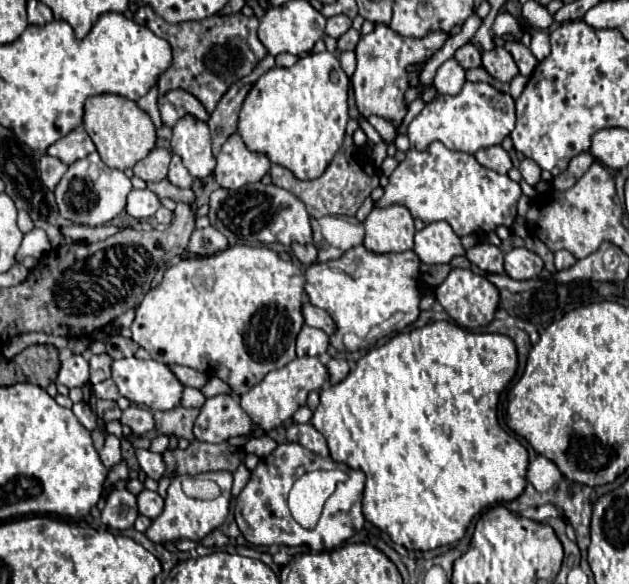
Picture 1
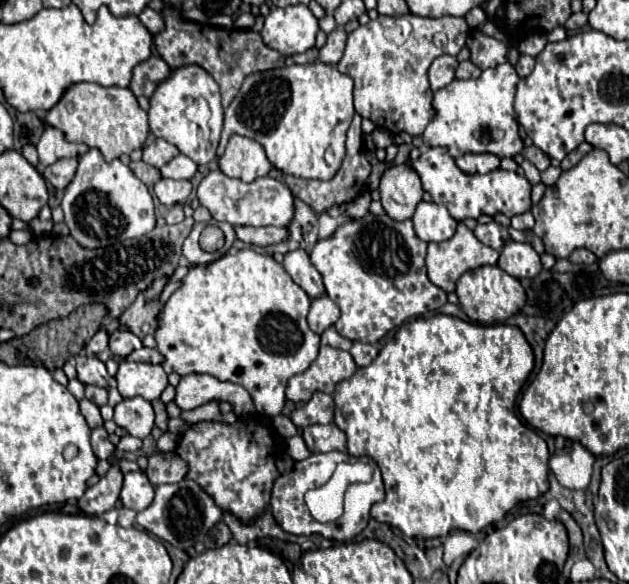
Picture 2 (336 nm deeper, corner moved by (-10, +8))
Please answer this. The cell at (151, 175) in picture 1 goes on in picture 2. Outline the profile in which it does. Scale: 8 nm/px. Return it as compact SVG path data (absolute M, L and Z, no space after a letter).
M156 139L156 141L152 141L150 145L144 147L144 157L142 157L142 159L144 159L148 165L162 167L162 165L166 165L170 159L174 159L178 153L180 153L178 147L174 147L172 143L168 143L168 141L164 141L164 139Z

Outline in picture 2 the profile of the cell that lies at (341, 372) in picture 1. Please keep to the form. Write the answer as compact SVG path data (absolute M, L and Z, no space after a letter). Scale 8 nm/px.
M354 343L350 349L350 355L354 357L354 363L358 367L366 367L376 359L378 349L374 345L368 345L368 343Z

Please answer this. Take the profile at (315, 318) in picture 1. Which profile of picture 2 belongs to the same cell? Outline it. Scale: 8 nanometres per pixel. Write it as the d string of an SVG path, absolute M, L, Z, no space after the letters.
M298 249L298 251L286 253L282 265L288 271L288 275L292 277L292 281L296 285L300 285L308 293L310 299L322 297L326 293L326 289L322 285L322 277L316 271L316 267L310 263L310 257L308 257L306 251Z

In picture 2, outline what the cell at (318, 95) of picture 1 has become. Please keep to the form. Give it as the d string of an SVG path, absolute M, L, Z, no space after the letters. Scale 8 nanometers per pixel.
M322 61L252 73L244 79L238 95L224 111L224 129L222 129L222 141L218 151L222 153L226 141L238 133L258 141L264 147L270 163L282 173L290 173L306 179L332 179L342 165L346 131L354 117L352 85L354 85L352 77L340 73L334 65Z

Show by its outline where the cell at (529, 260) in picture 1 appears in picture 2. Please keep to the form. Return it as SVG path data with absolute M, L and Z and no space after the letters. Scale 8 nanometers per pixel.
M516 241L504 245L504 249L500 251L498 267L516 279L536 277L542 271L540 255L534 251L534 247L530 243L516 243Z

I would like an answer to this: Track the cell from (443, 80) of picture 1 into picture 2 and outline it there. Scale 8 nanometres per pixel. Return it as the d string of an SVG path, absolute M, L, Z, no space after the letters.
M440 55L440 57L436 57L434 63L430 65L430 71L428 71L430 87L434 91L446 87L454 79L456 67L458 67L458 59L456 57L452 57L452 55Z

